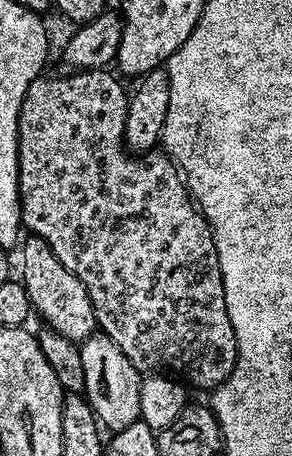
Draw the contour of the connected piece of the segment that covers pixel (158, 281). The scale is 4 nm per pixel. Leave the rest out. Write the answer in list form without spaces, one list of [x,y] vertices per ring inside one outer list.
[[[102,69],[100,71],[73,71],[65,73],[69,75],[49,75],[50,73],[42,73],[38,75],[35,81],[31,81],[31,85],[27,89],[27,93],[23,97],[23,105],[19,113],[19,121],[17,122],[17,156],[19,157],[19,193],[21,194],[21,221],[26,232],[38,235],[43,241],[47,241],[47,245],[51,245],[51,249],[55,253],[55,257],[59,257],[59,261],[63,261],[63,265],[67,265],[67,269],[71,269],[71,273],[75,273],[75,277],[79,277],[79,281],[83,281],[83,285],[87,289],[87,297],[91,297],[91,305],[93,312],[97,318],[98,328],[111,341],[115,341],[115,345],[119,345],[119,349],[123,349],[123,353],[127,353],[127,361],[131,361],[131,365],[135,365],[138,371],[142,373],[177,373],[173,371],[182,371],[185,374],[184,382],[190,388],[206,387],[212,389],[218,387],[224,379],[229,378],[229,374],[233,371],[233,366],[237,360],[237,342],[235,341],[235,333],[231,329],[231,317],[227,313],[227,301],[225,300],[225,290],[223,289],[223,277],[221,276],[221,266],[219,265],[219,257],[215,253],[215,241],[213,240],[213,229],[209,226],[208,219],[201,214],[197,208],[196,202],[192,195],[189,194],[188,187],[185,186],[185,180],[182,172],[176,163],[169,158],[168,155],[160,150],[154,149],[146,151],[140,157],[130,153],[125,146],[125,122],[127,121],[127,109],[129,108],[129,95],[127,87],[120,83],[122,80],[118,78],[112,70]]]

